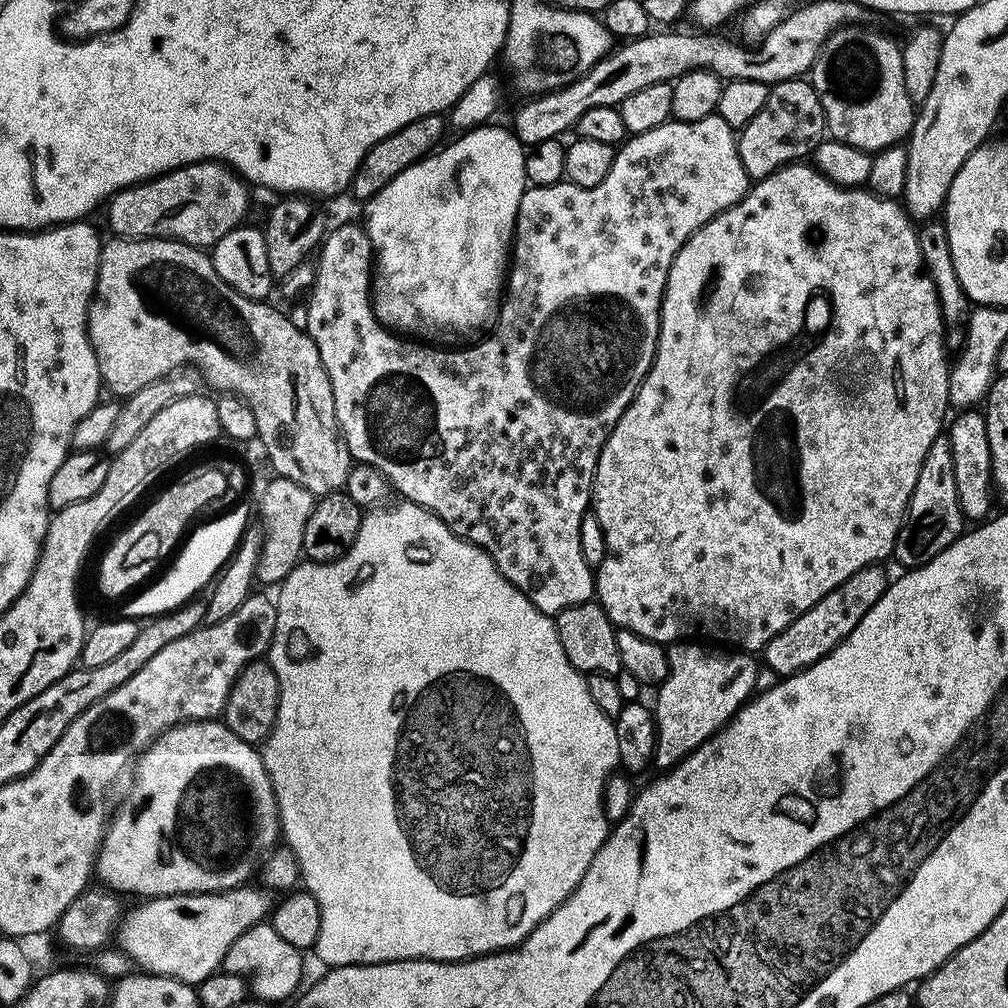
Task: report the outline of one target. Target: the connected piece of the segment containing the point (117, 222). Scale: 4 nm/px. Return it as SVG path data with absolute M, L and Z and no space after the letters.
M209 162L197 164L195 167L182 168L168 172L162 177L128 188L112 198L108 204L108 218L112 233L120 238L133 240L181 240L191 248L211 250L216 247L226 234L245 223L244 215L248 212L249 185L241 180L226 164Z

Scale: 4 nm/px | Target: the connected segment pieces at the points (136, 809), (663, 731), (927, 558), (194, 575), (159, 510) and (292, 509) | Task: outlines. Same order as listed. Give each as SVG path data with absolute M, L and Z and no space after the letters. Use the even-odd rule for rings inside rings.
M219 719L215 720L190 720L186 724L179 724L176 728L171 728L170 731L165 732L163 736L151 744L147 752L140 757L138 763L135 765L134 773L136 772L136 785L132 788L132 804L128 804L120 813L111 817L110 823L104 833L104 844L100 847L100 855L96 857L95 875L98 880L101 880L101 885L107 886L111 891L117 894L125 894L124 892L133 892L134 895L140 896L136 898L159 898L161 896L201 896L202 894L214 894L215 892L233 892L235 888L245 887L249 883L248 880L252 875L259 873L262 866L268 861L268 857L276 851L278 845L282 840L282 829L280 826L280 807L276 801L274 794L274 786L270 774L264 765L263 755L253 745L242 742L242 738L238 738L238 734L234 734L234 730L228 728L227 723L221 722Z
M680 642L668 652L668 676L664 679L664 683L659 685L660 697L657 698L656 704L654 703L658 729L655 763L661 764L661 769L675 768L690 754L697 752L703 744L714 739L740 713L741 708L753 699L757 691L756 683L762 675L762 668L757 657L743 650L719 652L716 648L719 647L705 646L700 642Z
M942 434L936 439L934 446L930 446L926 462L922 462L922 474L918 474L918 486L914 486L908 517L904 519L904 528L896 543L894 560L904 570L921 568L938 558L938 554L945 552L965 532L966 521L958 502L958 478L954 478L952 438L951 435Z
M236 508L233 512L228 512L225 516L220 516L217 520L202 525L196 533L193 531L187 537L183 547L179 549L178 555L171 561L171 564L173 563L172 569L164 577L161 575L159 579L149 583L143 591L136 594L141 594L141 596L133 595L127 601L129 604L125 606L123 615L137 622L147 622L158 616L167 616L169 612L176 612L185 604L193 603L199 597L196 595L204 587L207 589L223 573L228 561L236 553L236 549L240 547L249 527L247 510Z
M208 466L205 472L200 472L197 476L192 476L189 480L184 480L181 484L176 484L173 488L166 489L113 542L112 549L105 554L104 561L100 564L101 590L108 596L125 595L124 597L127 597L129 593L139 589L145 582L151 581L157 575L156 567L164 559L167 561L177 551L181 541L185 539L186 533L189 531L188 523L195 518L196 512L210 507L215 500L220 500L223 496L227 497L228 495L229 491L226 478L222 478L222 474L215 466ZM131 588L136 589L131 590Z
M272 478L264 497L260 500L260 516L264 519L262 531L264 545L260 555L259 583L279 586L284 583L293 570L300 567L305 559L304 543L306 542L306 526L310 526L310 518L314 514L318 500L298 482Z

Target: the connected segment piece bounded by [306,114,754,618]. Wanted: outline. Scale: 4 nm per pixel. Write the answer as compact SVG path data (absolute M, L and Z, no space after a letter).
M718 114L706 118L702 122L694 122L693 124L669 122L658 126L658 130L650 130L650 134L632 136L631 139L617 151L616 161L610 170L610 174L606 178L606 182L602 182L593 188L583 188L577 184L569 184L567 182L555 184L549 188L529 187L522 198L522 206L518 210L514 247L510 252L510 271L506 276L506 291L503 293L502 303L498 308L498 319L495 321L495 324L497 323L496 329L494 329L494 324L494 327L491 329L491 332L493 331L492 337L490 337L489 340L484 340L481 344L474 345L473 348L464 348L461 352L439 352L436 348L423 348L420 344L407 344L407 342L404 341L407 339L401 338L391 331L388 333L387 330L380 325L383 323L381 323L377 317L374 300L370 295L370 289L374 284L374 253L372 250L372 240L368 237L367 227L360 225L359 228L356 224L344 224L341 228L336 229L333 227L331 231L327 233L326 239L323 241L322 247L318 252L320 264L318 263L318 267L315 269L316 283L310 291L312 301L308 304L308 324L306 323L306 331L308 335L311 336L313 342L318 346L318 352L322 354L324 369L330 378L330 386L334 386L334 404L336 406L336 417L340 423L340 433L344 435L344 441L350 450L353 461L355 461L356 464L368 464L372 468L377 468L378 471L388 479L389 485L391 485L395 491L397 488L397 490L404 495L401 497L403 497L407 503L417 504L426 509L427 512L434 513L454 534L458 534L464 540L468 540L472 544L476 544L484 549L488 557L498 566L500 573L502 573L518 591L522 594L526 594L526 598L530 598L530 602L534 602L534 606L538 606L538 610L542 610L542 614L555 618L574 606L593 603L594 597L596 596L596 577L594 575L594 569L589 566L586 562L586 558L582 554L582 522L585 516L589 515L592 507L592 487L596 481L600 451L606 446L606 442L610 438L614 426L618 426L622 414L626 414L626 410L632 405L637 394L640 393L640 388L644 385L644 380L650 374L652 364L656 360L656 351L660 345L660 311L664 305L664 291L668 285L668 275L672 269L672 264L676 260L676 256L682 250L682 246L686 246L688 239L694 234L698 234L698 230L702 230L702 226L706 226L714 218L718 218L718 214L722 214L726 210L733 208L738 202L742 202L747 198L753 187L754 181L746 174L746 166L740 157L740 145L738 143L737 133L730 126L726 126L726 122Z

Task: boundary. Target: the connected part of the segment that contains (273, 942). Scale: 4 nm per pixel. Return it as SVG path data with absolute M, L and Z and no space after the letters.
M265 922L242 934L242 938L238 938L234 946L230 946L230 954L226 954L224 959L223 971L247 980L251 995L257 1001L275 1006L283 1000L291 1001L299 993L304 955L305 953L299 952L294 946L289 946L278 935L278 930L272 928L271 923Z

